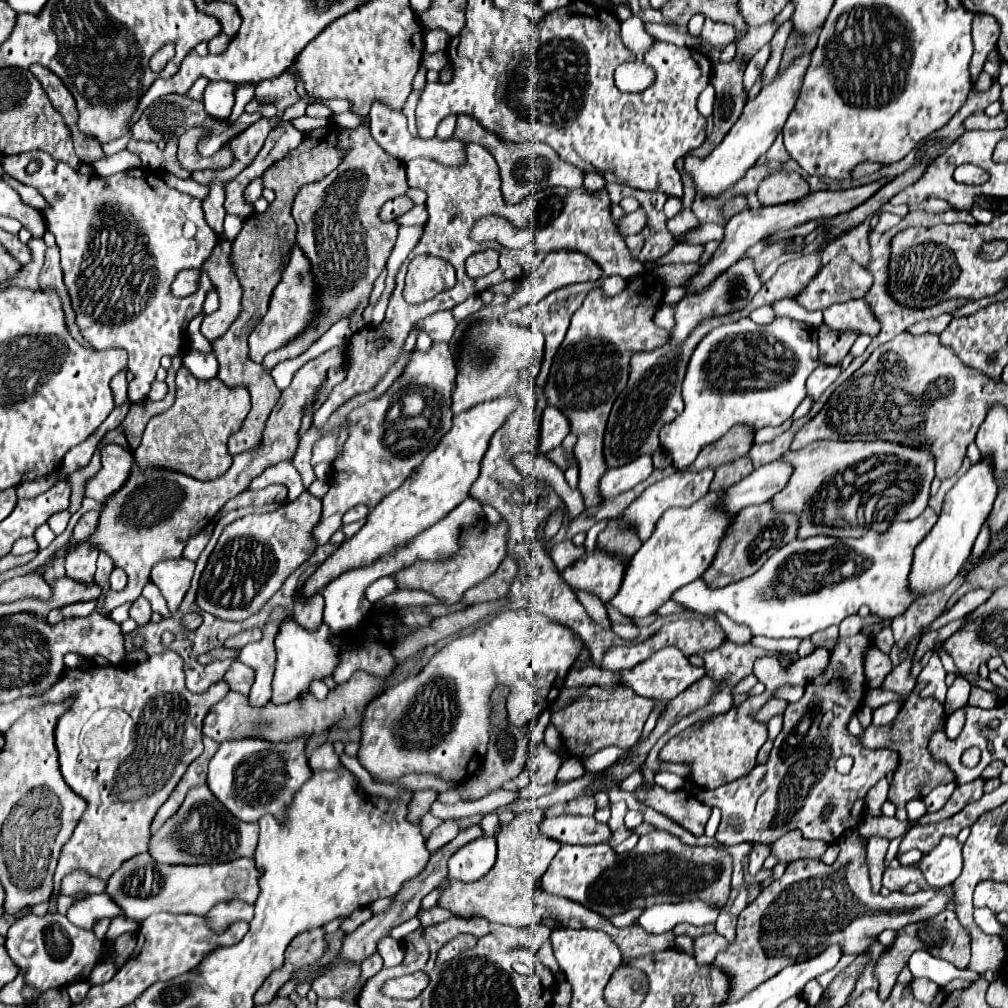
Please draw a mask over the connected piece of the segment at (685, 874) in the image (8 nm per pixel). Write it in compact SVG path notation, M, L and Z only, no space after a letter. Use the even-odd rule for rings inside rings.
M652 831L640 837L638 845L630 853L616 855L606 843L600 845L562 845L554 861L550 863L546 875L542 877L542 887L550 895L566 897L584 907L596 911L598 915L622 913L630 907L650 907L654 903L678 903L682 899L706 899L724 907L730 895L730 877L732 877L732 857L716 847L688 847L682 845L666 831Z

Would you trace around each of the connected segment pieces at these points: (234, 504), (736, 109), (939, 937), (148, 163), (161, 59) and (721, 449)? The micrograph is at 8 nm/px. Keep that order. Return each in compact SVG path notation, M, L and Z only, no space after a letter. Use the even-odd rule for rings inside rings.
M270 485L270 487L262 489L262 491L252 491L252 489L248 489L248 491L244 491L244 493L236 495L234 499L230 499L230 501L218 511L216 519L224 517L226 513L230 513L232 509L238 509L238 507L284 503L284 501L286 501L286 495L288 495L288 491L286 491L286 487L282 487L282 485Z
M734 57L730 63L716 61L712 67L710 83L716 89L716 101L714 101L714 113L712 113L714 131L706 141L714 143L714 147L722 143L722 139L726 137L726 133L730 131L730 127L736 123L736 119L744 109L744 103L748 97L742 81L746 61L748 61L746 57L744 59Z
M946 909L942 911L940 915L928 919L928 921L920 921L920 923L912 923L912 925L906 925L904 929L898 931L898 937L892 945L892 949L888 949L884 953L884 957L878 961L876 965L876 979L878 979L878 997L880 999L888 999L890 993L892 993L892 987L896 983L896 977L900 973L900 969L908 963L910 955L918 949L924 949L924 951L930 951L934 953L932 949L936 949L936 957L940 955L940 959L946 959L950 961L952 965L956 965L958 969L966 969L968 963L970 963L970 935L966 933L966 929L960 925L956 913L952 909Z
M130 141L126 145L126 149L136 153L140 157L140 161L142 161L142 167L152 169L152 171L162 165L162 159L166 159L164 151L160 151L156 147L156 143L152 143L152 141L146 141L146 143L144 141Z
M173 44L164 45L160 47L152 57L150 57L150 69L152 71L160 71L162 67L165 67L166 63L174 56L175 47Z
M734 425L722 439L718 439L718 443L704 447L698 459L690 465L690 471L702 471L706 467L716 469L724 463L734 461L736 457L746 455L752 445L754 445L754 431L746 425Z

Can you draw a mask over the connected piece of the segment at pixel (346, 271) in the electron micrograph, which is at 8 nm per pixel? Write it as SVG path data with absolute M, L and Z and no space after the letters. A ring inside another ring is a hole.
M368 127L342 129L338 139L342 147L346 147L346 159L322 181L304 185L292 205L292 215L298 225L298 247L310 261L314 275L318 313L304 333L264 357L262 367L268 371L280 361L302 355L344 315L350 317L352 333L364 329L362 313L368 307L374 281L386 267L396 243L400 225L396 221L382 221L378 213L386 201L408 191L404 163L386 155L386 151L374 143Z

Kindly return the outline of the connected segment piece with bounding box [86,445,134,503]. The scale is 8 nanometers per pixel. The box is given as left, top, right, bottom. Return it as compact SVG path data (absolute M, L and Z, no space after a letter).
M104 447L102 449L102 469L100 473L90 479L86 485L86 497L96 499L98 503L106 503L110 495L114 495L130 477L132 469L132 453L122 451L122 447Z

